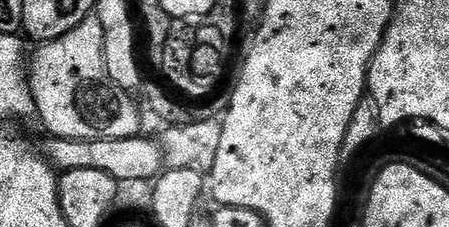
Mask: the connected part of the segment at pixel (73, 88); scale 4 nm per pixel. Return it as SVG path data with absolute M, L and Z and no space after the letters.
M96 17L84 19L71 33L50 43L42 43L36 48L37 56L32 56L27 71L27 82L33 91L39 119L45 122L50 136L58 135L68 139L132 139L141 127L141 115L133 104L134 96L117 87L109 79L107 65L103 57L103 25Z

